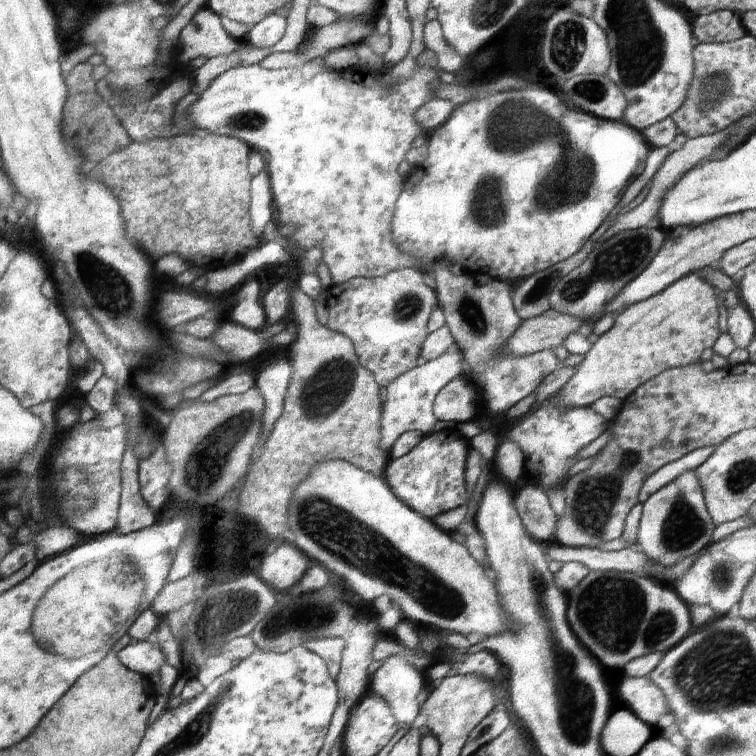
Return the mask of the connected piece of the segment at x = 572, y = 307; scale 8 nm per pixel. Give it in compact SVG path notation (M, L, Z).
M654 224L636 230L622 230L608 240L597 241L588 258L557 282L549 298L551 308L564 315L596 318L608 300L612 302L616 294L650 264L665 239L660 227Z

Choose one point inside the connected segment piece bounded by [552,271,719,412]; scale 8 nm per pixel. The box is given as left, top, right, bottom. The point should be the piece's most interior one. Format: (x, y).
(669, 330)

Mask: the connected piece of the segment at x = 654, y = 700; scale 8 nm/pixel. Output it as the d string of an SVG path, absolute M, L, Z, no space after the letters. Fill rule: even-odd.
M620 674L620 702L630 709L642 722L653 727L666 714L664 693L652 682L649 675L628 677Z

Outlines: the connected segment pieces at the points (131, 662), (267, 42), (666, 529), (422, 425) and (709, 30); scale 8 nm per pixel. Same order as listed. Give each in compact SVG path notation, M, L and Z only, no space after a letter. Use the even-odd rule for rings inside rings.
M155 639L148 642L132 641L119 655L128 668L151 677L161 672L168 660L166 652Z
M272 13L249 29L244 42L254 48L272 48L283 38L287 28L288 19Z
M688 470L651 494L643 503L635 549L646 554L648 560L668 568L708 547L712 543L714 528L715 522L708 512L699 474L696 470Z
M456 343L450 350L446 350L442 356L429 360L426 364L414 367L411 371L406 371L394 382L385 387L385 395L388 396L387 403L384 404L382 428L383 440L381 445L383 450L390 451L394 442L400 435L409 433L429 433L437 418L433 409L437 394L452 382L456 376L464 374L465 362L460 348Z
M717 10L697 16L692 30L694 38L701 43L734 42L746 34L741 17L731 10Z

